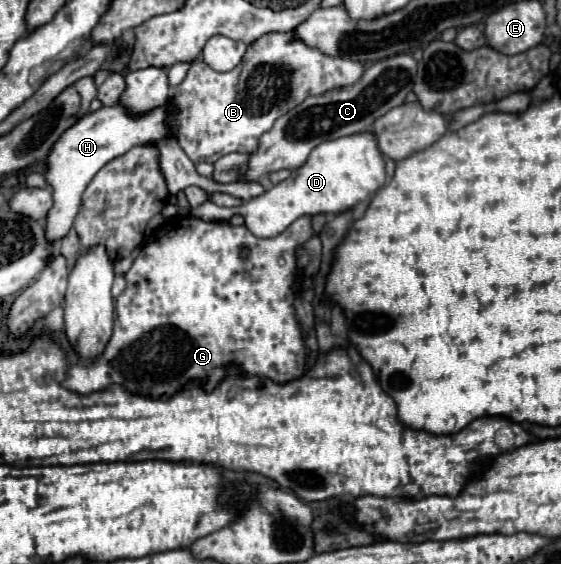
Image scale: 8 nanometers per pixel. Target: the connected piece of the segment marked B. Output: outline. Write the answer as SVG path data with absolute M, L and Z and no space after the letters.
M295 30L269 32L255 40L247 48L241 64L229 72L215 72L203 60L191 64L187 78L177 86L173 96L173 104L177 104L181 112L171 120L171 134L195 164L215 164L231 152L251 154L261 134L307 96L319 96L327 90L355 84L363 72L363 62L327 56L299 40Z

